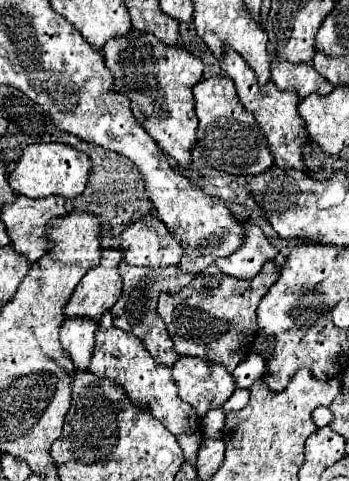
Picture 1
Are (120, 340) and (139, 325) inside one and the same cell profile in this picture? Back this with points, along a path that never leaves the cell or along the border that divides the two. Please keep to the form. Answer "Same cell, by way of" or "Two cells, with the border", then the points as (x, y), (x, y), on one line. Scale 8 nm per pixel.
Two cells, with the border (114, 325), (118, 329), (125, 330), (125, 332), (140, 338), (140, 341), (143, 341), (147, 347), (148, 353), (151, 353), (151, 356), (157, 362)

